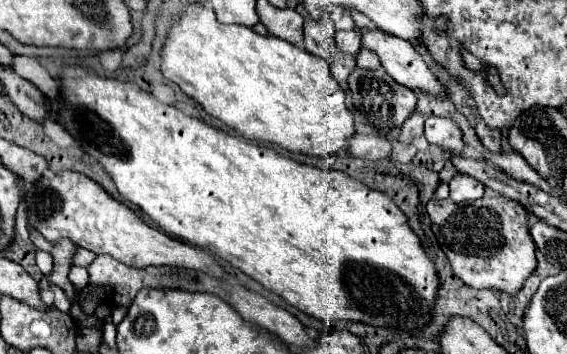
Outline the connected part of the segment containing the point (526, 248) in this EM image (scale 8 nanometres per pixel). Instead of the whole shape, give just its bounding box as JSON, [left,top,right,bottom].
[426,197,536,293]

